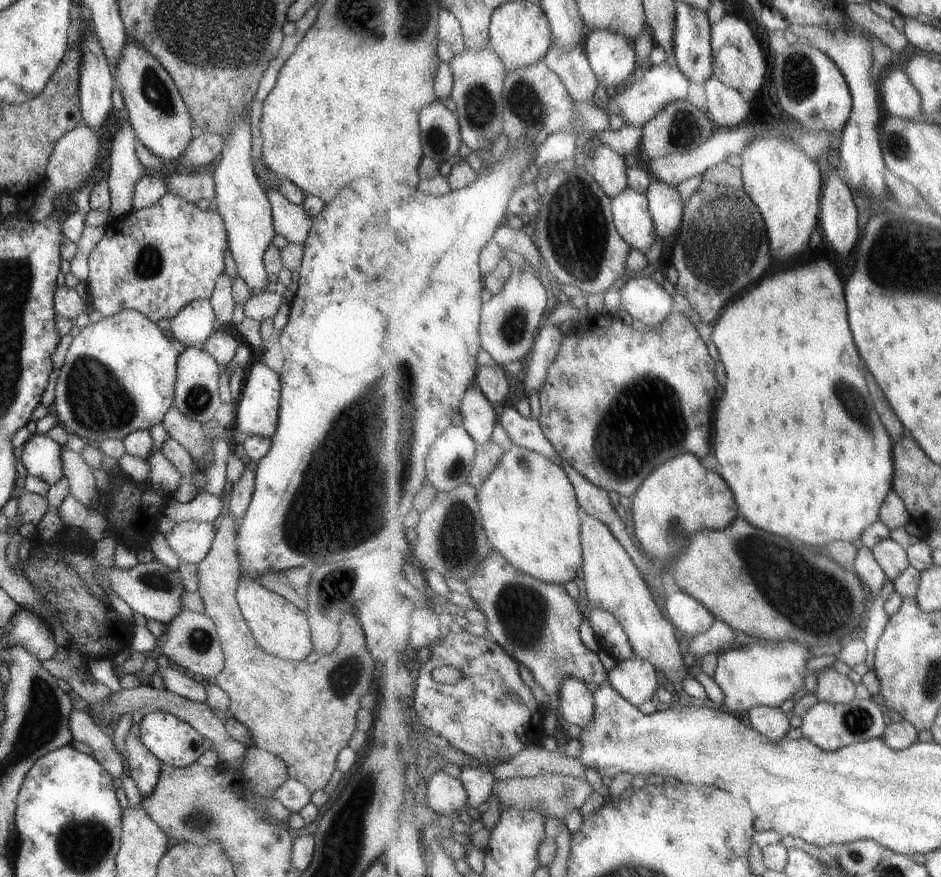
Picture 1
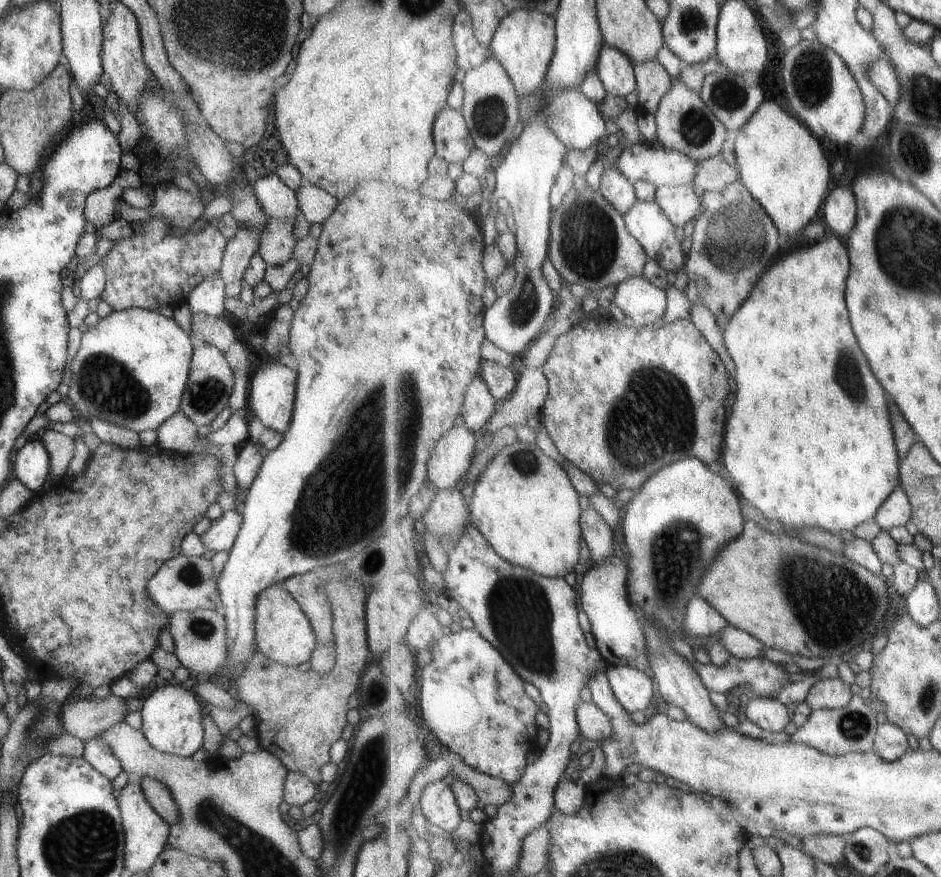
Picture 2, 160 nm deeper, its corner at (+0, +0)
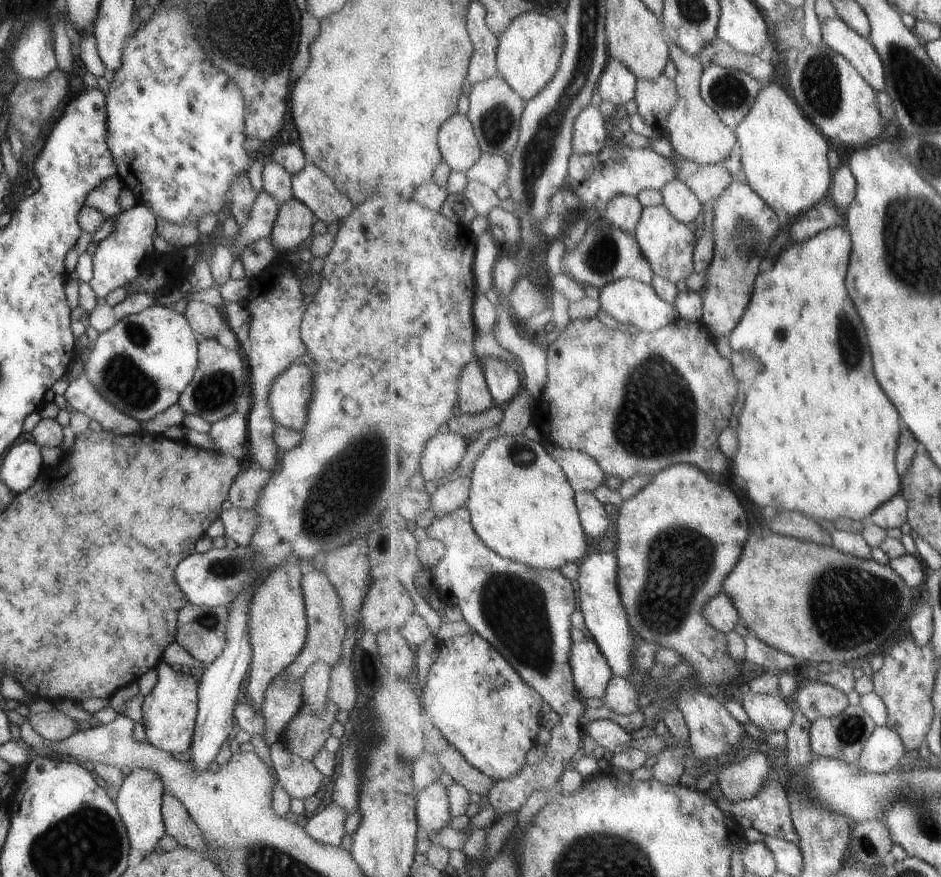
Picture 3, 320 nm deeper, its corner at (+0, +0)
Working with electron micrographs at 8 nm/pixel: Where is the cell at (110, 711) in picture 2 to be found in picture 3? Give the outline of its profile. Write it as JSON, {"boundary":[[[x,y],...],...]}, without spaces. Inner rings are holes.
{"boundary":[[[52,708],[51,712],[39,712],[26,715],[31,729],[47,741],[61,741],[70,736],[76,730],[75,721],[67,717],[63,712]]]}

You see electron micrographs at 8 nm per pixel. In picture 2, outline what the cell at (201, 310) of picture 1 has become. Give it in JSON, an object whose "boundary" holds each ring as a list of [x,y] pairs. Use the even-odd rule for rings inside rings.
{"boundary":[[[211,276],[203,280],[197,287],[186,297],[184,301],[187,304],[191,316],[221,316],[224,312],[224,292],[223,282],[219,276]]]}

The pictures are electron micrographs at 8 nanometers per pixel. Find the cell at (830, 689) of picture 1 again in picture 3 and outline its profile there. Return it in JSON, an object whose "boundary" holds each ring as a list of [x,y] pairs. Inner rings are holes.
{"boundary":[[[810,682],[797,692],[799,709],[813,724],[821,718],[839,716],[849,708],[849,698],[836,686]]]}

